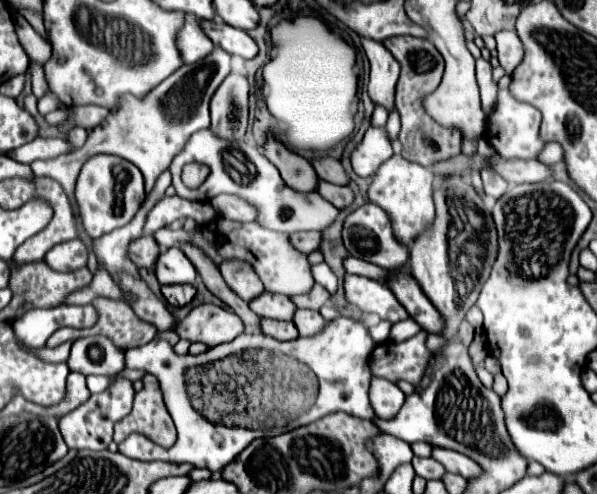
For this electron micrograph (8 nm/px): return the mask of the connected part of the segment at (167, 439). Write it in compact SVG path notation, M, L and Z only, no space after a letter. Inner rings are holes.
M146 374L142 378L144 388L134 398L132 412L120 420L114 428L114 442L122 442L132 432L150 438L162 448L171 447L177 439L177 432L163 401L162 392L155 376Z

